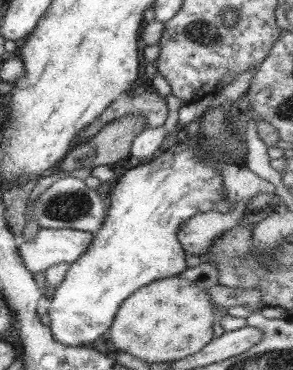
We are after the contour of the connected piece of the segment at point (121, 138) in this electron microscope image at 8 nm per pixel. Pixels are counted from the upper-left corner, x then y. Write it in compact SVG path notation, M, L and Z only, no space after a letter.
M135 113L123 115L121 118L104 124L104 127L96 135L92 136L88 143L73 146L69 153L66 154L66 157L62 159L62 163L58 163L56 167L48 169L46 174L40 177L39 184L34 188L34 195L30 195L30 201L36 199L38 191L44 190L52 182L60 178L66 178L74 170L92 169L95 166L111 166L120 161L120 159L129 157L135 137L142 133L142 131L145 131L146 128L147 123L143 115Z

